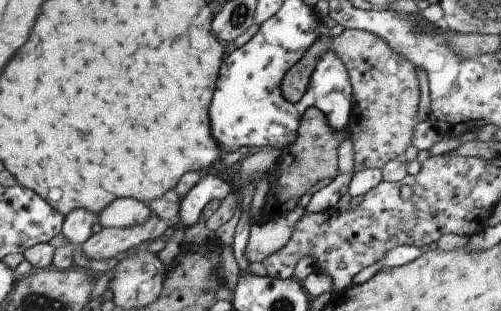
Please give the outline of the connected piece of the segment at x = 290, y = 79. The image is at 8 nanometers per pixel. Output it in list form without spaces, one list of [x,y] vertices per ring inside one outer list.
[[[345,29],[338,37],[323,36],[296,67],[285,77],[281,90],[286,101],[298,103],[306,95],[310,77],[324,52],[333,49],[345,61],[353,82],[353,110],[348,125],[353,144],[355,171],[382,169],[390,160],[401,160],[406,148],[413,146],[418,123],[420,80],[416,65],[399,56],[389,42],[367,31]]]

